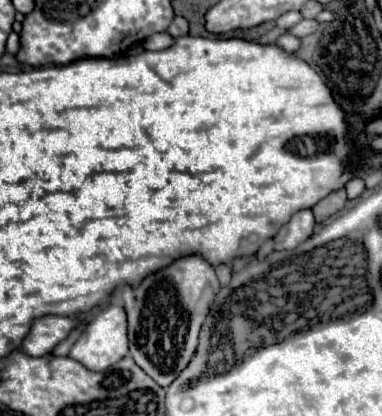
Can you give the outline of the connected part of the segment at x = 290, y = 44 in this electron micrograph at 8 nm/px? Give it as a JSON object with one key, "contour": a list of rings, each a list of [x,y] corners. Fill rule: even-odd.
{"contour":[[[285,32],[285,34],[281,34],[281,36],[277,38],[277,46],[281,46],[281,48],[283,48],[283,50],[287,50],[287,52],[295,52],[295,50],[299,50],[301,40],[299,40],[297,36],[293,36],[293,34]]]}

